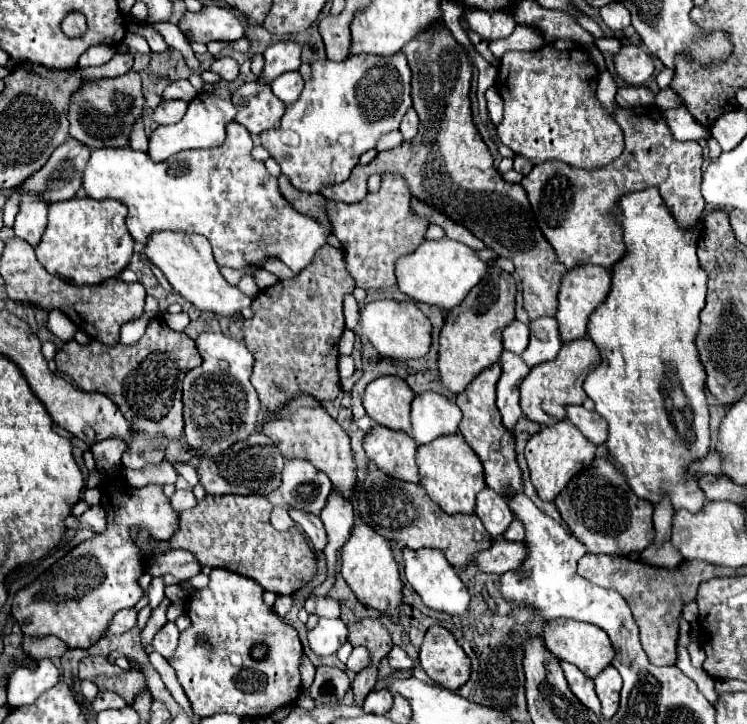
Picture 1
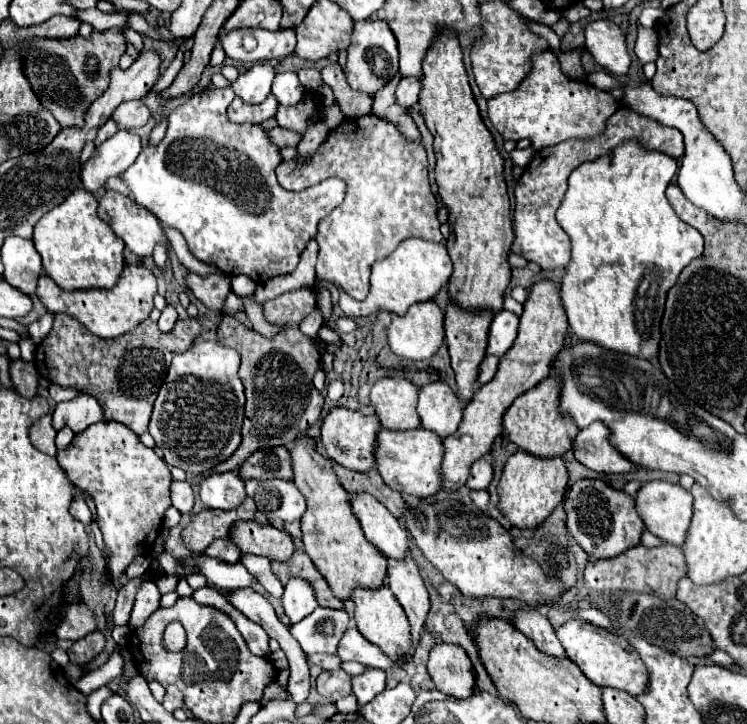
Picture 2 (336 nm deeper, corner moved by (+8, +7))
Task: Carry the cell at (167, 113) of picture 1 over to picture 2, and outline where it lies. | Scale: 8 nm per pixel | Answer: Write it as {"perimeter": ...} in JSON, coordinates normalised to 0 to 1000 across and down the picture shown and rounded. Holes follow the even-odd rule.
{"perimeter":[[[174,138],[174,141],[161,144],[155,155],[150,157],[150,163],[158,169],[161,177],[179,180],[179,177],[193,174],[203,163],[203,157],[201,157],[201,149],[190,138]]]}

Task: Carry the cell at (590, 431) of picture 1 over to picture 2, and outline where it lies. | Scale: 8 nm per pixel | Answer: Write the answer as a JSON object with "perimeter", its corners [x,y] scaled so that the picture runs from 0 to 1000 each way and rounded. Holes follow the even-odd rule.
{"perimeter":[[[803,580],[774,597],[766,613],[766,622],[771,635],[795,652],[841,655],[841,652],[859,649],[859,644],[846,641],[846,635],[841,635],[838,630],[830,630],[830,624],[819,619],[817,597],[811,586],[806,586]]]}

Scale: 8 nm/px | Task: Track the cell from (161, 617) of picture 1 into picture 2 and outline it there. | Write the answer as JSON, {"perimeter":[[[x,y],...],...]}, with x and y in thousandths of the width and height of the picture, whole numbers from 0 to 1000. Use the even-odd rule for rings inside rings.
{"perimeter":[[[217,793],[217,796],[209,801],[209,809],[214,812],[214,820],[233,818],[236,807],[238,807],[238,798],[236,798],[236,796],[222,796],[222,793]]]}

